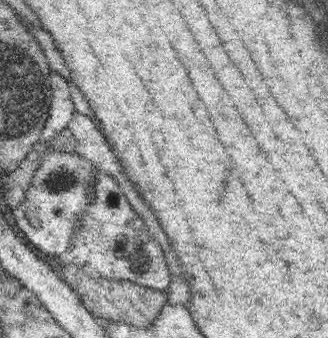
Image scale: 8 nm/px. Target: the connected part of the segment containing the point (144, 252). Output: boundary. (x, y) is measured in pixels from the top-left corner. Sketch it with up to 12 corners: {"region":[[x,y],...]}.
{"region":[[99,171],[64,261],[92,278],[170,279],[118,179]]}

